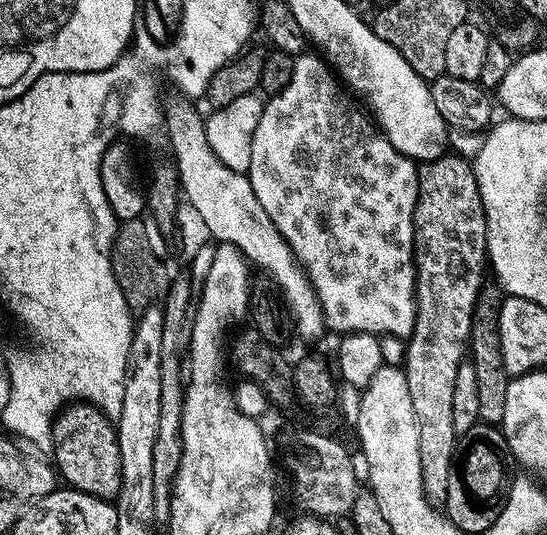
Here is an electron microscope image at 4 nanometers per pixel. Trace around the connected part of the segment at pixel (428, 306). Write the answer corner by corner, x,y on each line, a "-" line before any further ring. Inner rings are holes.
444,153
438,159
427,159
418,167
418,204
414,214
414,329
405,344
404,374
408,397
412,397
414,424
418,426
422,484
431,500
445,500
448,477
456,450
453,431
452,401
457,369
468,355
470,326
474,323
474,303
483,289
482,274
488,271
486,251
486,215
480,189
469,158

